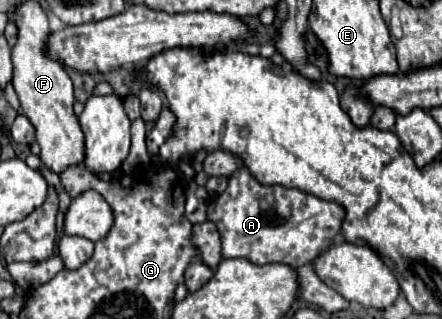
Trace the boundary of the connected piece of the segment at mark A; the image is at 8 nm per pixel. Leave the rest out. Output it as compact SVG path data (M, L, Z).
M241 167L229 177L227 189L209 201L207 219L213 221L221 233L223 259L245 257L255 265L285 263L291 267L301 267L313 263L313 259L339 237L341 223L345 219L345 209L339 203L319 199L301 189L289 189L283 185L263 185L249 173L249 169Z

